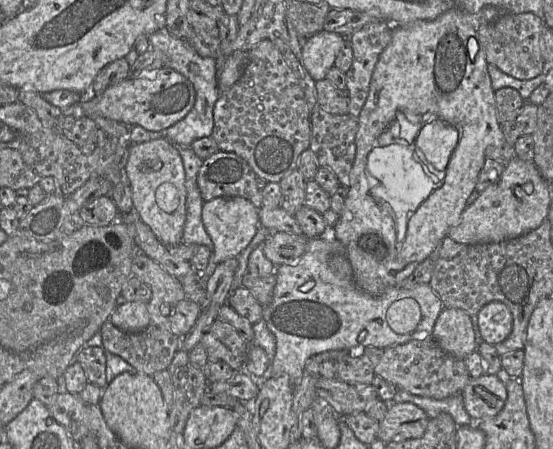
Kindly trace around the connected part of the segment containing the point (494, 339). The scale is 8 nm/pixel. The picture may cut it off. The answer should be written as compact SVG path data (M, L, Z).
M493 301L483 306L477 314L482 339L491 345L503 342L510 335L513 317L502 302Z

